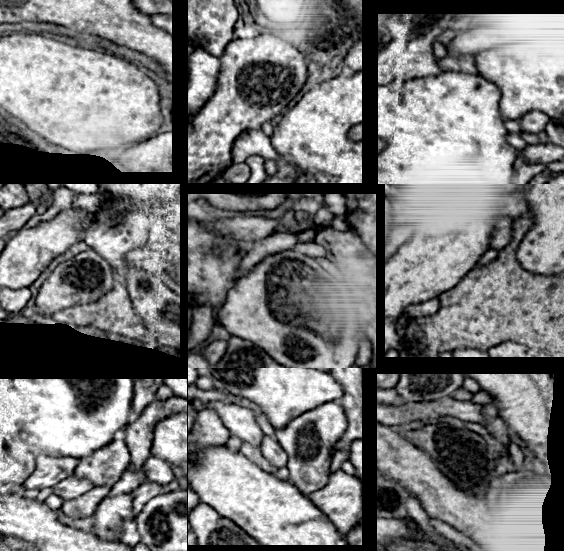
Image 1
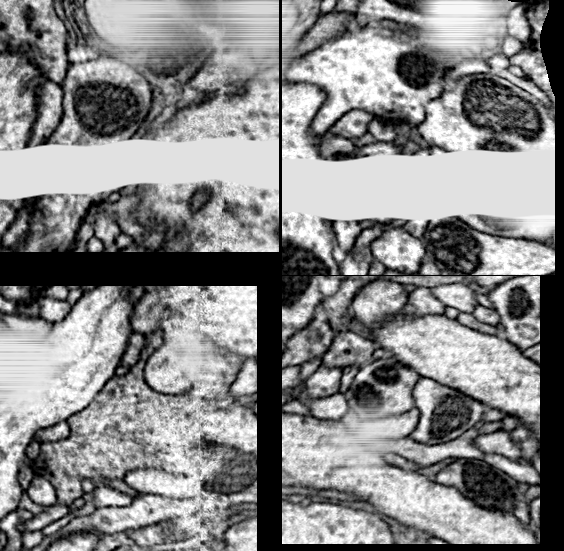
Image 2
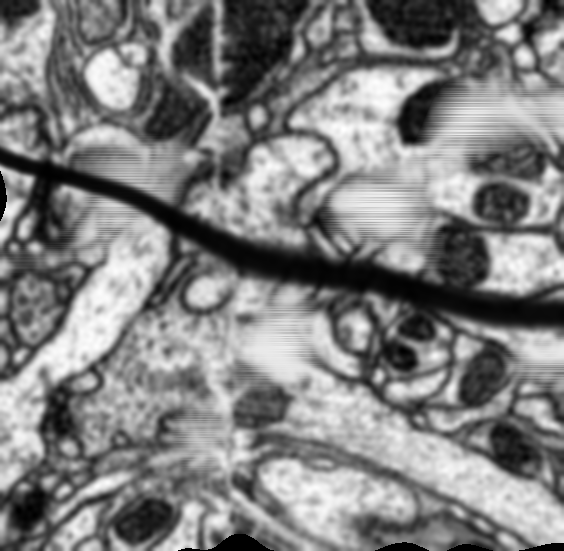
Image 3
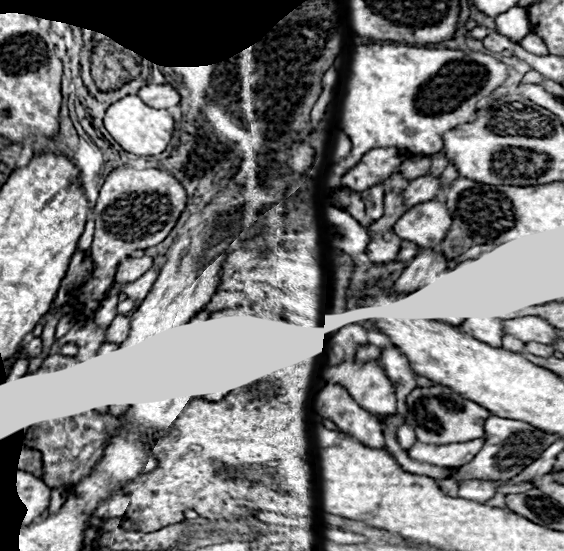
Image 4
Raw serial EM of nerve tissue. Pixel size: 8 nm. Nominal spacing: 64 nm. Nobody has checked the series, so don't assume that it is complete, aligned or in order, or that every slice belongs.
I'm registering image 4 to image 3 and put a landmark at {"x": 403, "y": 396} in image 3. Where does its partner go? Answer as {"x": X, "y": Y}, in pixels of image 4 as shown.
{"x": 435, "y": 465}

